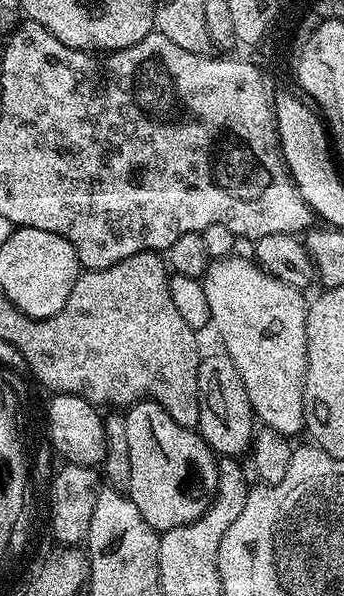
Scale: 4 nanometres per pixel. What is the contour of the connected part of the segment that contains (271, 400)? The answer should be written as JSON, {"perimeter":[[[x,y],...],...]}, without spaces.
{"perimeter":[[[223,257],[212,261],[202,279],[205,296],[209,296],[211,326],[223,341],[222,349],[233,360],[237,372],[241,372],[241,384],[249,396],[251,409],[263,426],[273,428],[288,436],[303,434],[305,430],[305,396],[303,389],[307,383],[307,307],[308,299],[303,299],[304,291],[298,286],[290,286],[266,274],[250,257]]]}

